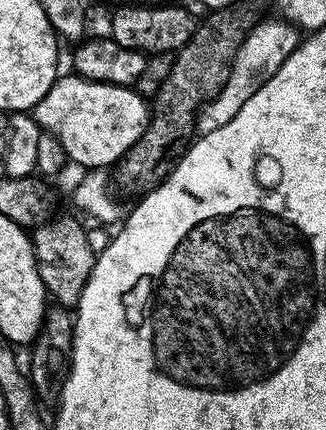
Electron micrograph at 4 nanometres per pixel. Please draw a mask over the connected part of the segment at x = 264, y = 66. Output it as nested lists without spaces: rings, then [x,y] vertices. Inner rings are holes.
[[[279,18],[273,20],[260,21],[246,33],[227,83],[221,88],[220,94],[207,103],[198,114],[195,128],[200,135],[204,136],[211,130],[217,130],[219,126],[226,125],[231,118],[235,118],[251,95],[263,85],[270,83],[276,77],[274,75],[278,75],[284,69],[287,58],[297,49],[301,41],[300,29],[288,21]]]

